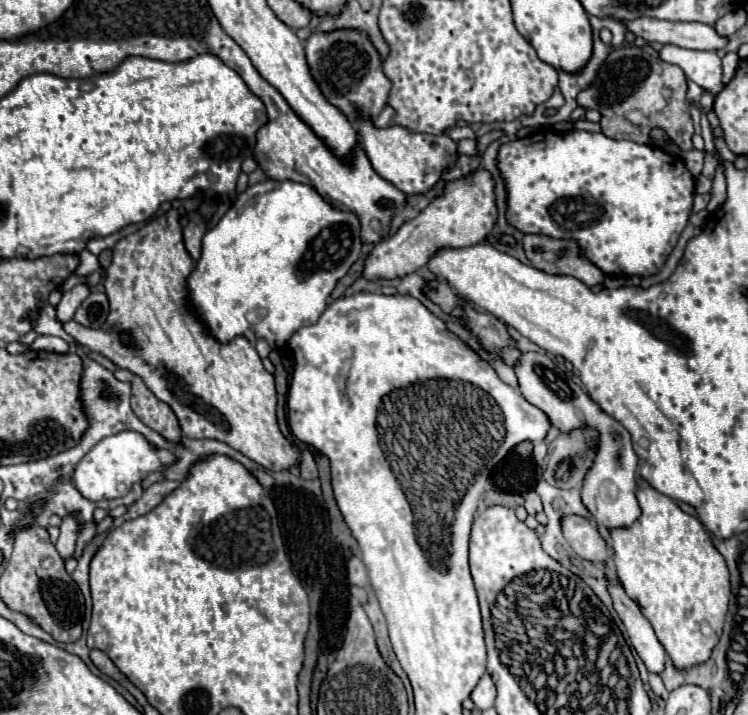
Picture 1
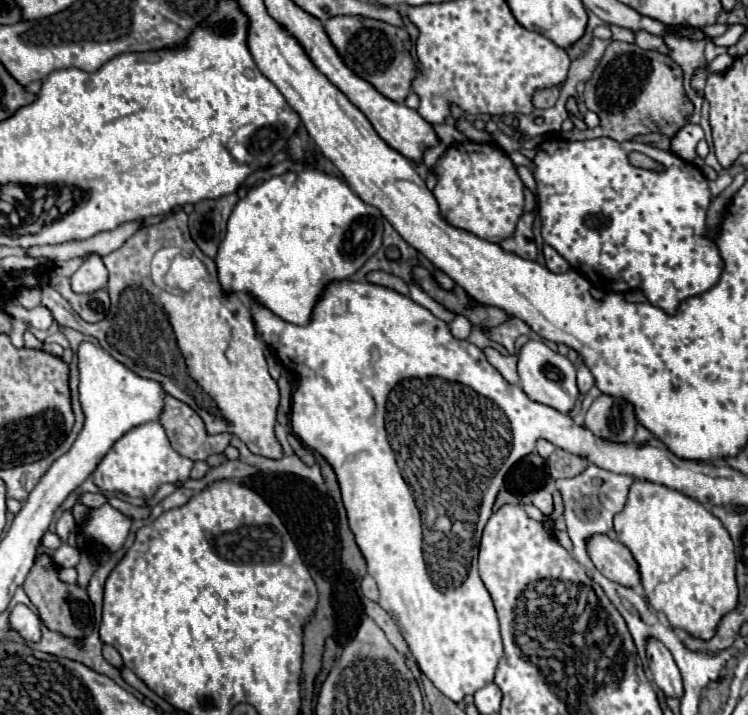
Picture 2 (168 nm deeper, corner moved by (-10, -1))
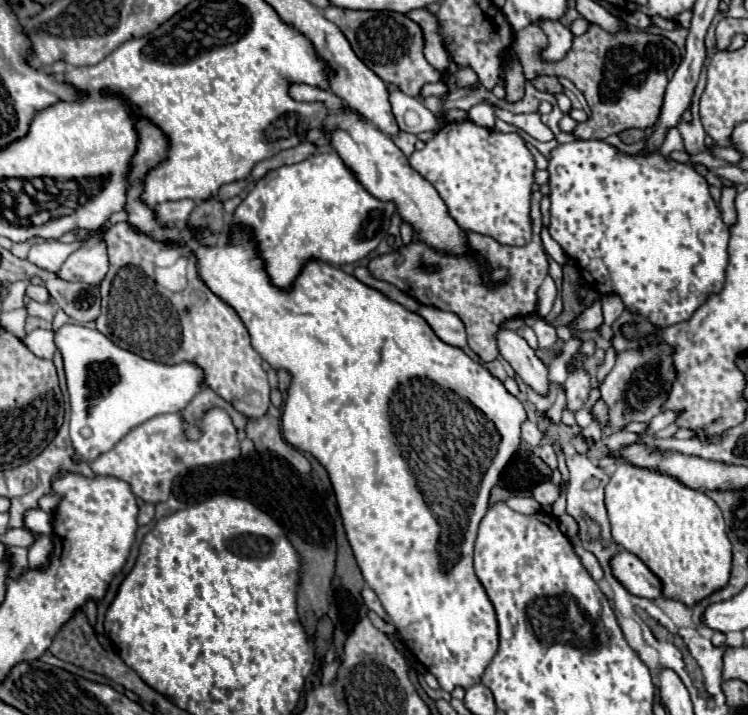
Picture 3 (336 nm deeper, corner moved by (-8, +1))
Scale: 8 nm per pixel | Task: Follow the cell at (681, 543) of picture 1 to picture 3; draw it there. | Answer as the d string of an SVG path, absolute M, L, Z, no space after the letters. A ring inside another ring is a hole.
M622 461L616 465L616 471L606 487L606 509L614 541L644 561L644 565L660 579L662 595L666 599L674 599L684 603L686 607L694 607L702 599L728 585L732 569L732 545L726 537L726 525L720 509L704 491L688 489L668 475L638 469Z

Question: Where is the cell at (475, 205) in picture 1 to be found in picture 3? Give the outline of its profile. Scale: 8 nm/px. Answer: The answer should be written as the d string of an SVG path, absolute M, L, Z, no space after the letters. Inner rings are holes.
M446 123L422 151L408 159L410 167L428 179L456 223L504 245L524 245L532 239L530 197L534 183L534 159L518 133L502 133L464 123Z

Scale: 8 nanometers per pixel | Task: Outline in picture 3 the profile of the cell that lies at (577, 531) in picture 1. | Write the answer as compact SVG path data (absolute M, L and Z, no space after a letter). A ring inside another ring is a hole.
M620 549L620 551L610 559L610 569L612 569L612 575L614 575L632 595L646 597L646 599L662 597L658 577L656 577L636 555Z

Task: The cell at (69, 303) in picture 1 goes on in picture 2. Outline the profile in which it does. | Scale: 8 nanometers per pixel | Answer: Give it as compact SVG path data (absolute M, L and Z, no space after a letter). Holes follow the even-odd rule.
M90 257L72 277L70 285L76 293L94 293L98 289L104 289L108 281L108 269L104 267L100 257Z

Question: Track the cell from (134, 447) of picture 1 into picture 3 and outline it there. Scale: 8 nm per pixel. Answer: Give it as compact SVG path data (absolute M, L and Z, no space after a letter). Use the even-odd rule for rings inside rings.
M212 409L202 419L202 439L190 441L182 435L180 415L156 415L146 423L134 427L124 435L110 451L96 457L90 467L96 475L116 477L132 487L132 493L148 503L166 501L172 492L172 481L192 467L228 463L240 457L240 443L236 439L236 429L230 417L222 409Z

